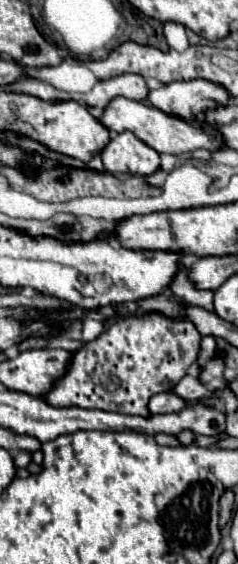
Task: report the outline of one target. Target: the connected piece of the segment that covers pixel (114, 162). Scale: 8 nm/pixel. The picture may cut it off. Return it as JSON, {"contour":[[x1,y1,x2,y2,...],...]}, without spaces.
{"contour":[[132,132,112,134,112,140,100,156,110,174,150,176,160,168,160,154]]}

